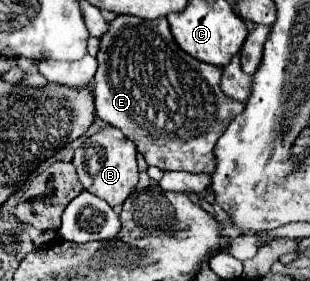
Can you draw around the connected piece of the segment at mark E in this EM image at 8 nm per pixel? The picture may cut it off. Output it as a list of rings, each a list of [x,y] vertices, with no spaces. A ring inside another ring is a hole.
[[[117,16],[109,22],[109,30],[101,36],[97,62],[99,68],[93,84],[95,112],[103,122],[109,122],[133,140],[149,166],[157,166],[161,170],[185,170],[193,174],[215,170],[215,142],[229,122],[245,108],[239,100],[223,94],[219,86],[223,68],[213,64],[209,66],[183,52],[169,30],[167,18],[141,20],[137,16]]]

